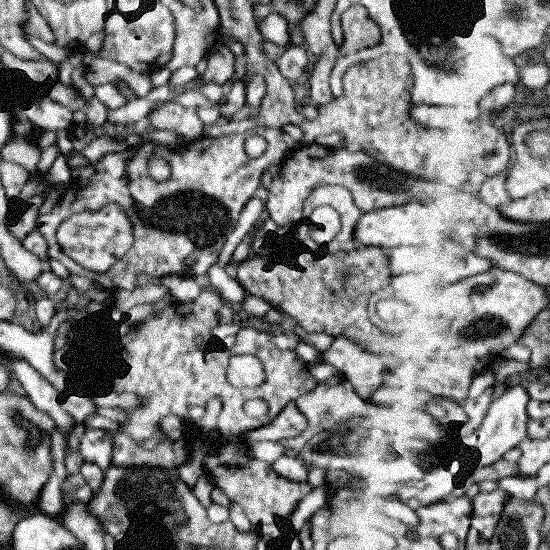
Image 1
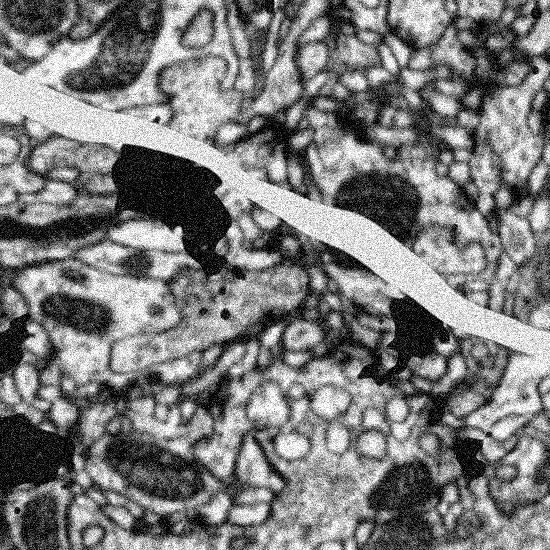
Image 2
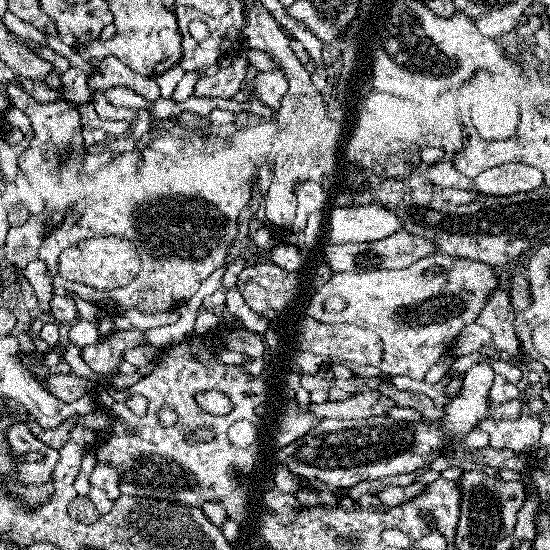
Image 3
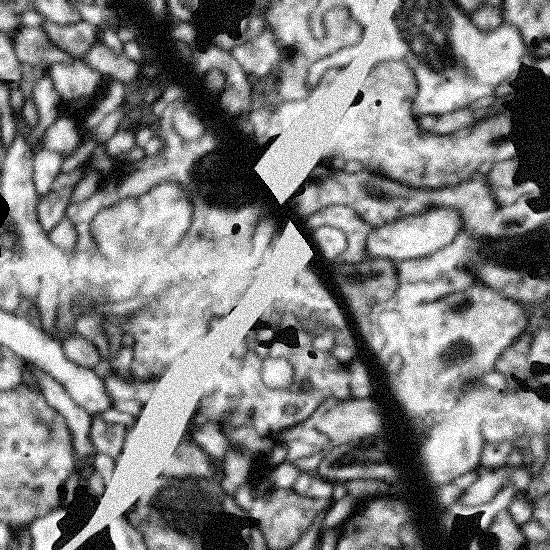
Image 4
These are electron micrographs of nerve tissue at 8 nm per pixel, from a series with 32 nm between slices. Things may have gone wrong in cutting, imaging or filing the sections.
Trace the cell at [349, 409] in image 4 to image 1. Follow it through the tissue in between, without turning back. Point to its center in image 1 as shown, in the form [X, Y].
[327, 406]

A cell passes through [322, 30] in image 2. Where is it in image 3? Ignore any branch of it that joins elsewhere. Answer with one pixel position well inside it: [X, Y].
[258, 59]

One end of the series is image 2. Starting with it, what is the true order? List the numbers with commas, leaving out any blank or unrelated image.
2, 3, 1, 4

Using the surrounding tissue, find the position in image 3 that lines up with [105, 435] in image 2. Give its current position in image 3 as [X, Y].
[416, 423]

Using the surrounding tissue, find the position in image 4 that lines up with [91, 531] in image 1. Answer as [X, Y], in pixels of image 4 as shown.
[120, 538]

